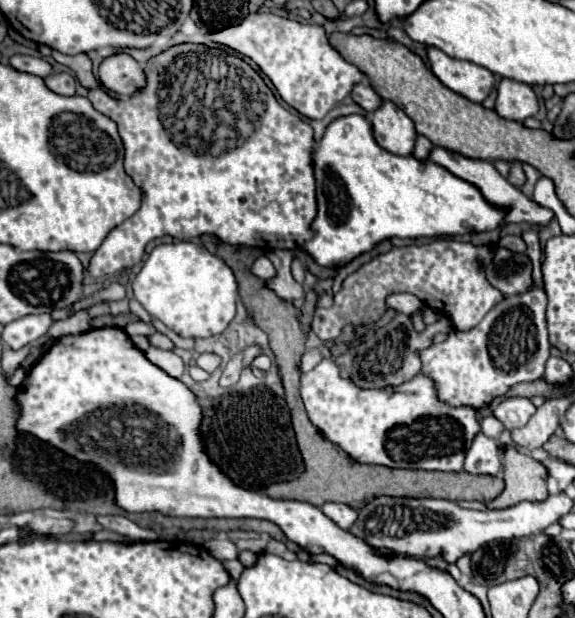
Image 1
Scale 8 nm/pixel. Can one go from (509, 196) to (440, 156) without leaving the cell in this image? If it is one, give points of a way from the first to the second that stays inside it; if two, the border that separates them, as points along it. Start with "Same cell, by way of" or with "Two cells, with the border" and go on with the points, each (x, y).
Same cell, by way of (491, 191)

